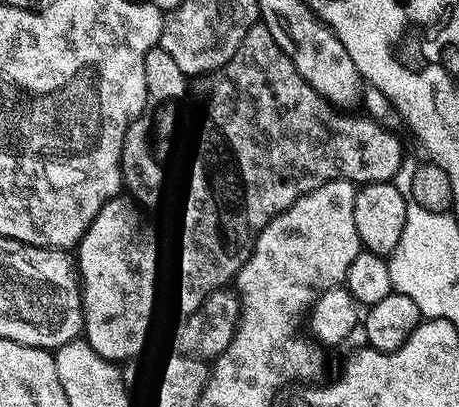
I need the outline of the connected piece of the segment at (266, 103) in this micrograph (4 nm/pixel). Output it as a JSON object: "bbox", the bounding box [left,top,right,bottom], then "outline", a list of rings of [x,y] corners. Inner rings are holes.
{"bbox":[120,21,402,316],"outline":[[[261,21],[255,23],[254,27],[248,31],[244,37],[244,41],[240,45],[238,52],[236,52],[233,57],[231,57],[231,59],[229,59],[229,61],[219,69],[219,71],[211,71],[208,75],[185,75],[180,67],[176,65],[176,61],[172,61],[172,57],[168,57],[168,53],[164,53],[162,46],[159,45],[153,47],[148,53],[148,57],[144,57],[144,81],[146,82],[146,104],[138,116],[136,116],[136,118],[130,122],[130,127],[126,130],[126,136],[122,142],[122,158],[120,160],[122,164],[122,182],[125,190],[127,192],[130,190],[131,193],[129,192],[129,194],[133,196],[133,198],[137,200],[137,202],[141,204],[141,206],[145,208],[147,212],[149,212],[148,210],[155,211],[160,218],[167,219],[167,221],[174,226],[174,255],[176,258],[178,258],[178,307],[183,311],[181,313],[183,316],[197,316],[199,314],[197,311],[205,305],[206,298],[208,298],[213,291],[218,291],[221,289],[221,287],[228,286],[229,283],[231,286],[231,284],[235,282],[238,271],[242,268],[242,266],[245,265],[246,262],[250,260],[250,255],[254,251],[254,246],[258,240],[258,234],[260,234],[261,231],[263,231],[277,215],[283,215],[283,213],[286,212],[288,208],[296,202],[296,200],[312,193],[316,189],[320,189],[324,185],[336,182],[337,179],[348,179],[355,185],[365,185],[368,183],[389,183],[395,178],[394,174],[396,174],[397,171],[402,167],[402,143],[397,139],[396,136],[394,136],[395,132],[389,127],[382,127],[377,120],[370,118],[370,116],[365,113],[359,113],[359,115],[350,115],[354,113],[347,113],[345,110],[339,109],[334,104],[330,103],[329,100],[324,98],[323,95],[316,93],[316,89],[312,89],[312,85],[308,85],[308,81],[304,81],[304,77],[300,77],[300,73],[296,69],[296,65],[288,57],[288,53],[284,53],[284,49],[280,49],[280,45],[276,45],[276,40],[272,37],[272,33],[268,33],[266,24]]]}

